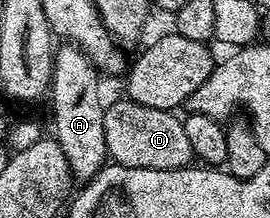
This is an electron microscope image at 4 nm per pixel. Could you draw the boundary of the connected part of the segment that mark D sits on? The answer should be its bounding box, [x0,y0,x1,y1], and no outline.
[103,98,194,168]

